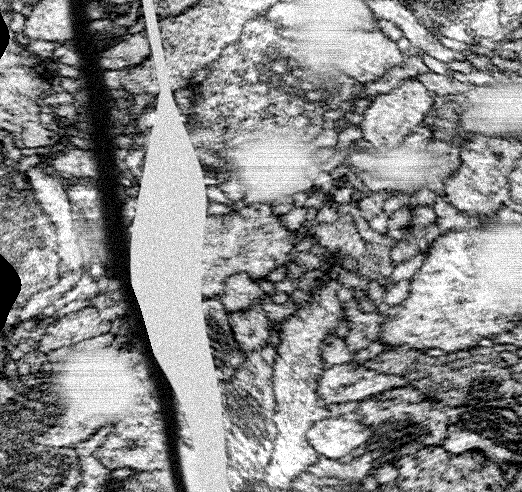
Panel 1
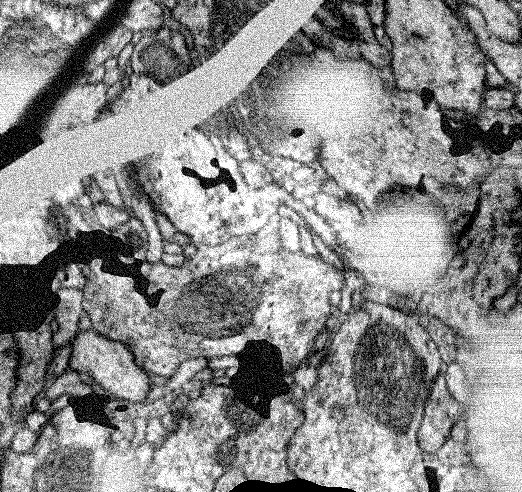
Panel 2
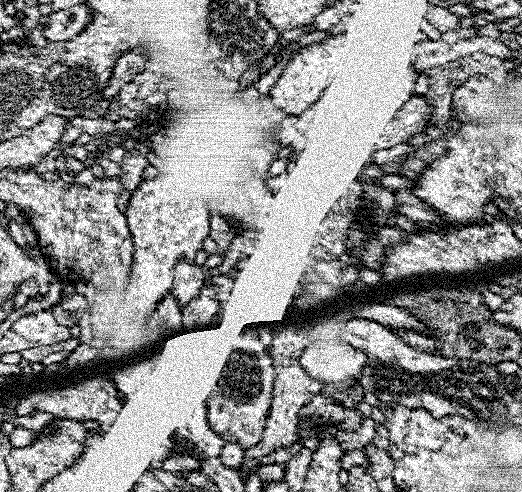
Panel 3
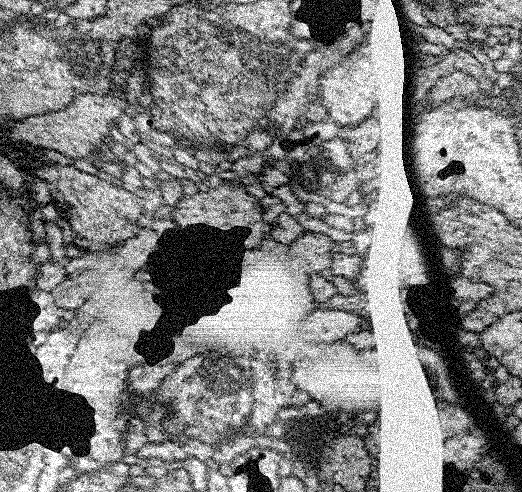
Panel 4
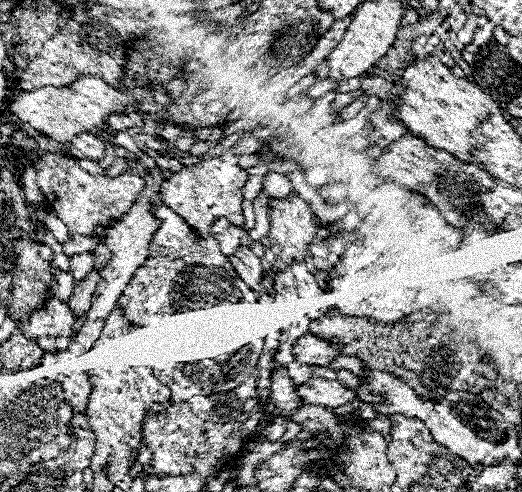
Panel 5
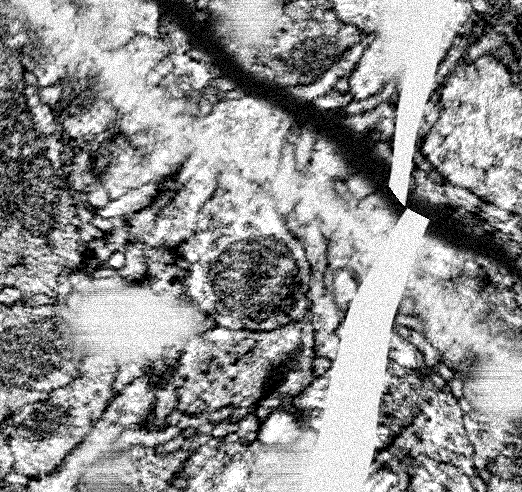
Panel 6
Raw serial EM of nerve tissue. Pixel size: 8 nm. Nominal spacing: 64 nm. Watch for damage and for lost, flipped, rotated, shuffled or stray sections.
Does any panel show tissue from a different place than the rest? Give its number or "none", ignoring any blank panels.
2

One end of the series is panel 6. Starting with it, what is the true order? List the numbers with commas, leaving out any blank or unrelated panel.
6, 5, 4, 1, 3

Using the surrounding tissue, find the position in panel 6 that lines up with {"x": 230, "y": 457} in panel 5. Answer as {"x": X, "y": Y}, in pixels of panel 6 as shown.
{"x": 274, "y": 386}

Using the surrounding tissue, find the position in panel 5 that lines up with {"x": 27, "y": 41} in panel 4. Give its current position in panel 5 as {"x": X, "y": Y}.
{"x": 34, "y": 14}

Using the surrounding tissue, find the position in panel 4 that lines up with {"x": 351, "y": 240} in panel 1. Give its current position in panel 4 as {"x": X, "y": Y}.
{"x": 324, "y": 218}

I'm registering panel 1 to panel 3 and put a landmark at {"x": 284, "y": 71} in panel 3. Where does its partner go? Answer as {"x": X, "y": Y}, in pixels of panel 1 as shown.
{"x": 362, "y": 117}

